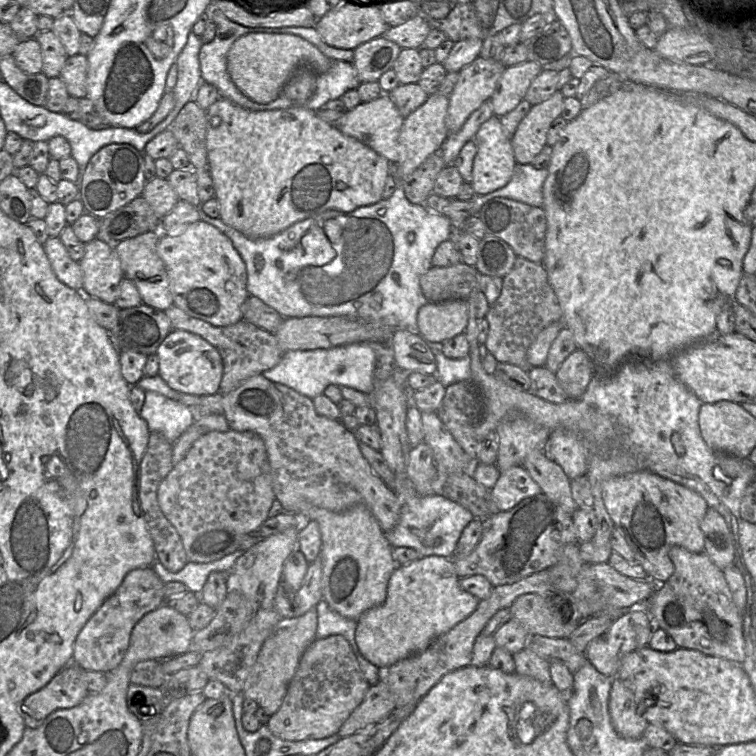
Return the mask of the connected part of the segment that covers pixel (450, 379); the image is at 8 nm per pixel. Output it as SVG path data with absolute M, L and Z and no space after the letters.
M427 342L437 363L437 379L445 386L471 380L470 356L451 359L442 352L442 342Z

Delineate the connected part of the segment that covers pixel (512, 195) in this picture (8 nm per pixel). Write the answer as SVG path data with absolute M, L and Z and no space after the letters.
M516 163L511 180L502 188L472 200L472 214L478 214L482 206L496 197L509 198L534 207L543 207L543 184L547 169L536 169L531 164Z

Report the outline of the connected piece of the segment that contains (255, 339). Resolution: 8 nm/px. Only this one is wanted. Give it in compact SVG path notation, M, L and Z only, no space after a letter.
M175 305L164 312L170 320L172 330L183 330L199 335L217 349L223 362L223 376L219 389L222 395L235 390L248 378L272 369L280 362L284 354L273 333L244 319L233 325L217 327L202 319L189 316Z

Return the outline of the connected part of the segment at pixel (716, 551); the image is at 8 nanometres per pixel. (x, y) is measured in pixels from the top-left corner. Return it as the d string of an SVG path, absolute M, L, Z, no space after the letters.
M708 507L701 522L704 535L705 553L721 570L735 562L733 536L723 516L714 508Z

